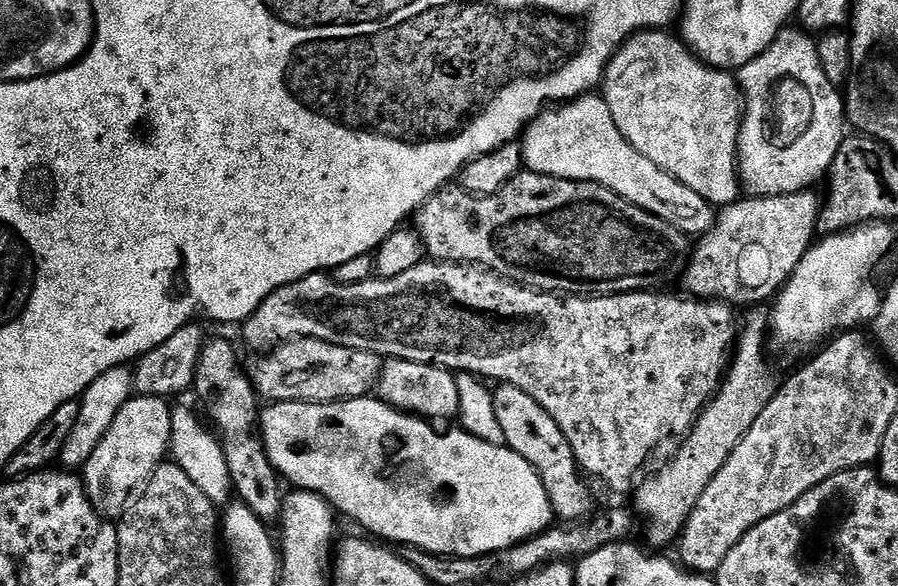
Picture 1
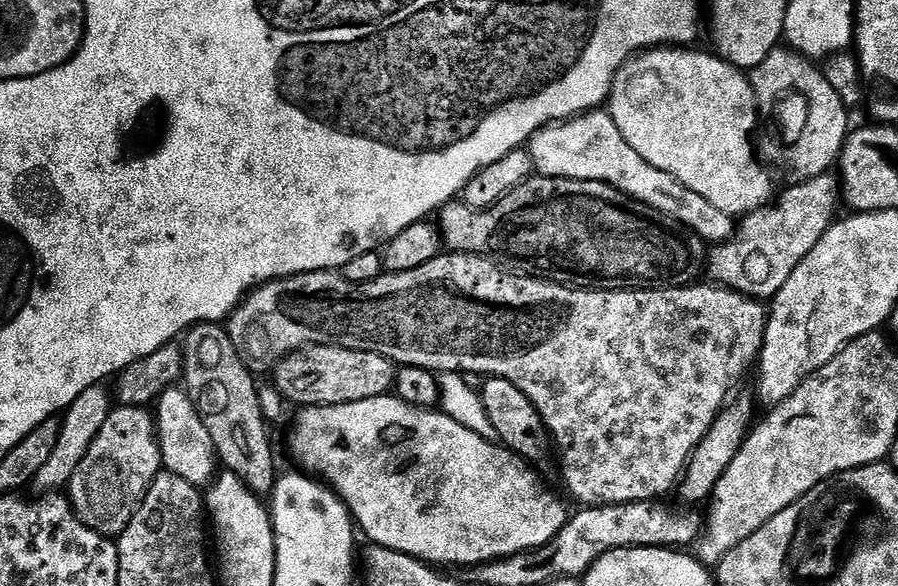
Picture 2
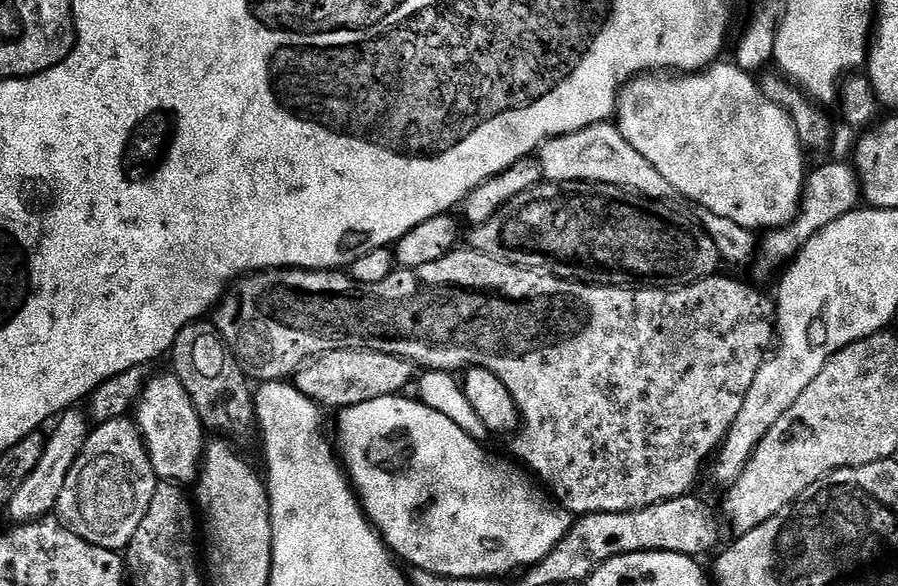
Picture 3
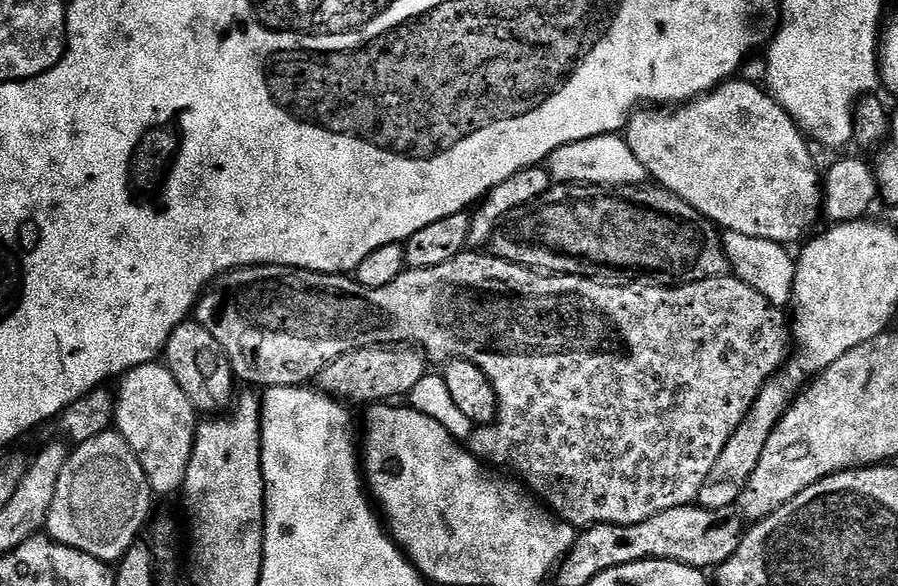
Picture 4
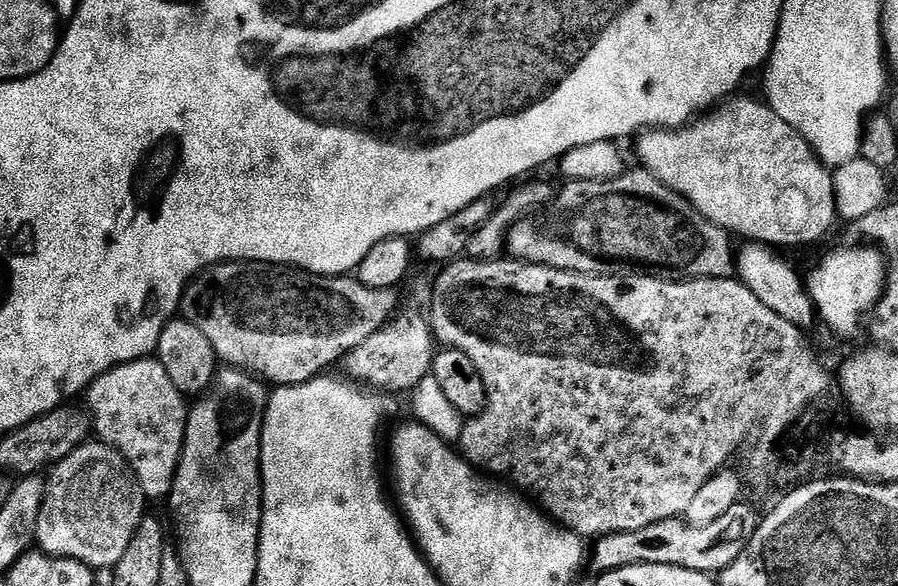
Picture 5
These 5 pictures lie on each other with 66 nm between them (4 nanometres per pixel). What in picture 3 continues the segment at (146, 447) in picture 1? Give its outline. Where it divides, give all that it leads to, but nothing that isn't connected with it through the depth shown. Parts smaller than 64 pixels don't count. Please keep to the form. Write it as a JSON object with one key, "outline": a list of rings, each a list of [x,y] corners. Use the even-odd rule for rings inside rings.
{"outline":[[[131,419],[95,425],[85,438],[80,456],[64,483],[70,496],[72,492],[76,512],[62,516],[63,523],[86,542],[111,552],[120,552],[127,549],[138,522],[142,522],[150,498],[154,498],[157,483],[158,477],[148,458],[144,440]]]}

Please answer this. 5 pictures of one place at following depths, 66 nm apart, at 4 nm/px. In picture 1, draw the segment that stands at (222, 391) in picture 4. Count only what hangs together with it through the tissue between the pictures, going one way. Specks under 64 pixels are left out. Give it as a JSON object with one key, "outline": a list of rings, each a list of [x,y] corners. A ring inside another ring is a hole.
{"outline":[[[209,339],[205,343],[196,367],[195,392],[208,411],[207,419],[211,427],[218,433],[218,439],[224,445],[226,466],[230,466],[232,487],[239,503],[254,510],[257,518],[265,524],[275,525],[284,509],[286,488],[280,473],[270,462],[258,435],[256,390],[246,368],[240,365],[240,356],[230,341]]]}

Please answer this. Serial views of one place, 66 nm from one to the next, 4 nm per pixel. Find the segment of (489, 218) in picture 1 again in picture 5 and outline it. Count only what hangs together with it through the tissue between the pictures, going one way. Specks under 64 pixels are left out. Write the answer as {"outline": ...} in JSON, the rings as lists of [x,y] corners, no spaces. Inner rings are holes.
{"outline":[[[642,166],[636,169],[625,170],[621,176],[613,180],[570,180],[557,191],[555,200],[547,208],[522,218],[508,232],[506,241],[506,252],[511,259],[522,260],[525,264],[541,264],[547,268],[557,268],[563,272],[577,272],[587,276],[649,276],[659,280],[727,280],[736,276],[736,253],[737,249],[732,248],[733,237],[727,228],[720,228],[710,223],[701,212],[699,212],[689,200],[685,200],[674,190],[670,190],[654,174],[647,172]]]}

